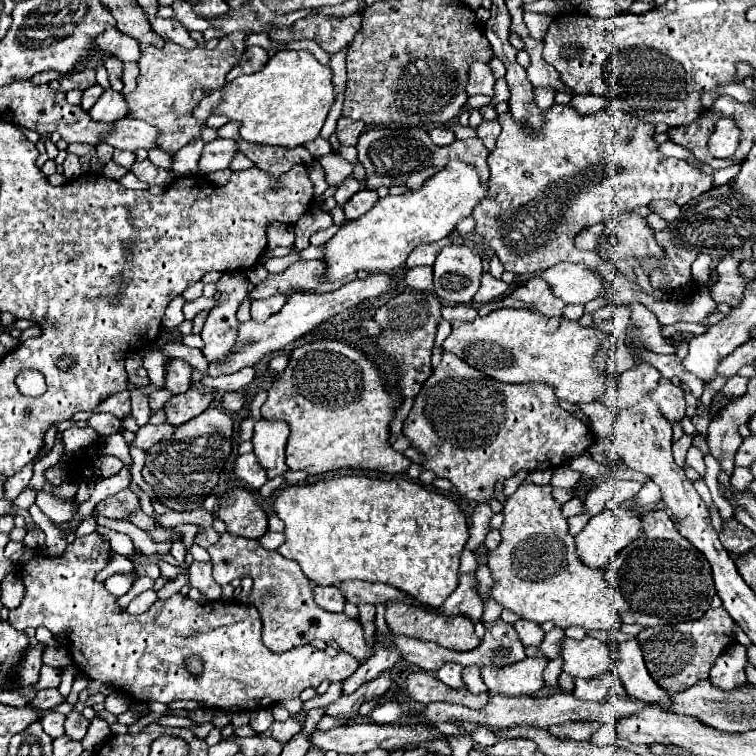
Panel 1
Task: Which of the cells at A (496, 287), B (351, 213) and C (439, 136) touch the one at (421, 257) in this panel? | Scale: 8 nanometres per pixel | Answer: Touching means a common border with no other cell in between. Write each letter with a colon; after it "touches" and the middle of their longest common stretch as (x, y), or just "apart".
A: apart
B: apart
C: apart

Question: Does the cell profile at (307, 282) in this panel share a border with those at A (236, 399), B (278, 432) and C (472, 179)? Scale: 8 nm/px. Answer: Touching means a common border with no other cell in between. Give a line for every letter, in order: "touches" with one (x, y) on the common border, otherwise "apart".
A: apart
B: apart
C: touches (325, 272)

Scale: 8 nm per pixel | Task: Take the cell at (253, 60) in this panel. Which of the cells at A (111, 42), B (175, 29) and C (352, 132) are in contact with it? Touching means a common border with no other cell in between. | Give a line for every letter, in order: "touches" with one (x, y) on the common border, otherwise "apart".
A: apart
B: apart
C: apart

